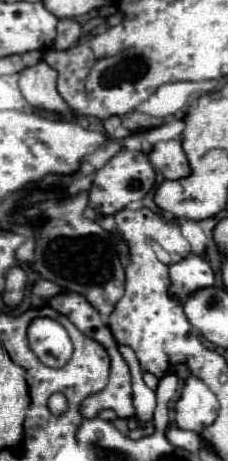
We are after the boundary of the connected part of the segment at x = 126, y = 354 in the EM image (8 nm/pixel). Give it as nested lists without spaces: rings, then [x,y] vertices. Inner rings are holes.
[[[119,346],[125,362],[131,368],[131,376],[133,376],[133,408],[135,408],[135,420],[139,426],[145,426],[147,422],[151,422],[153,418],[153,410],[155,410],[155,392],[149,390],[143,382],[143,372],[139,368],[139,362],[135,358],[135,352],[127,346]]]

